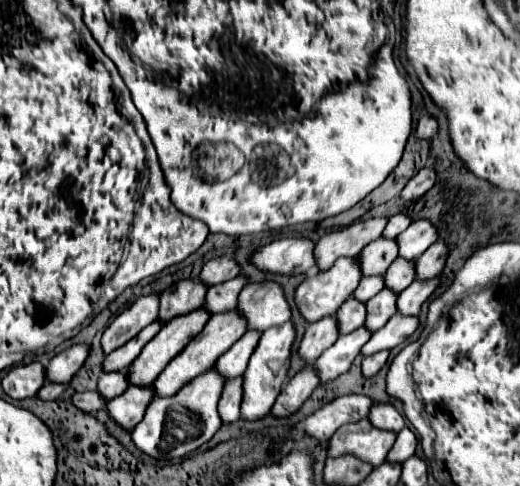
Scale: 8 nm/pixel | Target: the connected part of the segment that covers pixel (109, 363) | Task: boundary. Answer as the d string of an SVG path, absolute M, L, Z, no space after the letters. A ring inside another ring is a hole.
M160 321L144 327L144 331L140 331L134 339L130 339L126 345L122 345L120 349L112 351L110 355L106 355L102 369L104 373L112 373L112 371L126 371L130 367L130 363L140 355L140 351L144 349L144 345L158 333L158 329L162 327Z

